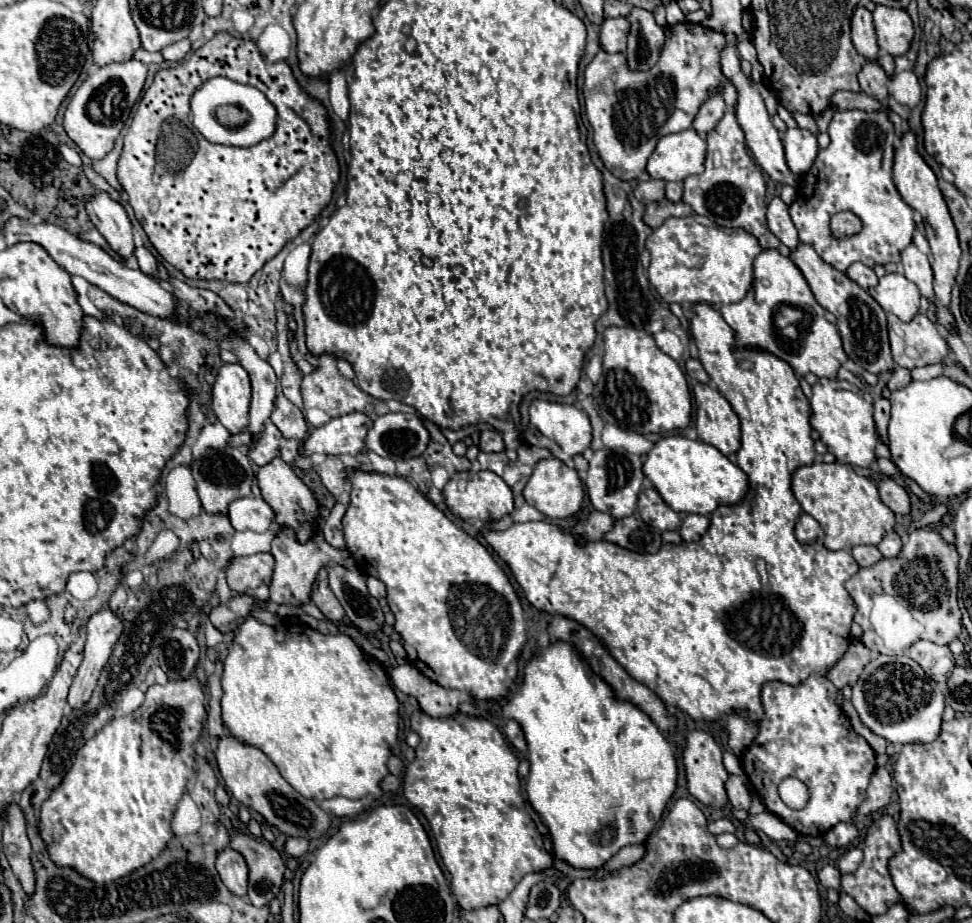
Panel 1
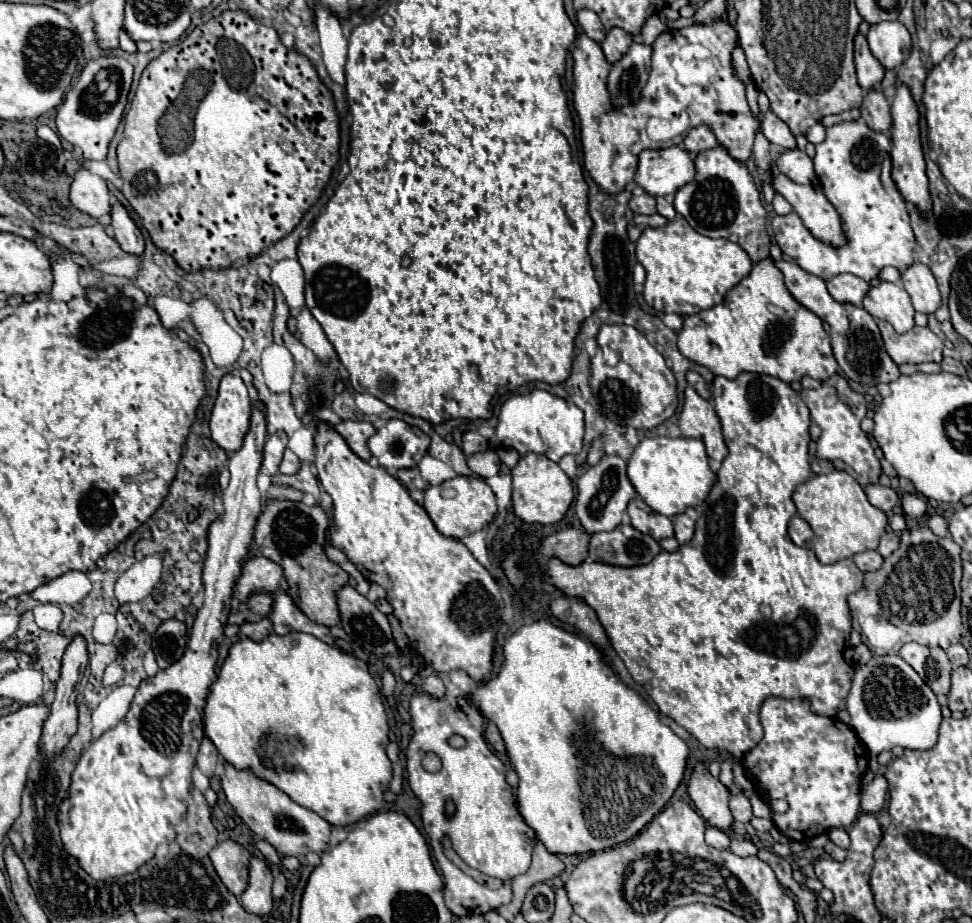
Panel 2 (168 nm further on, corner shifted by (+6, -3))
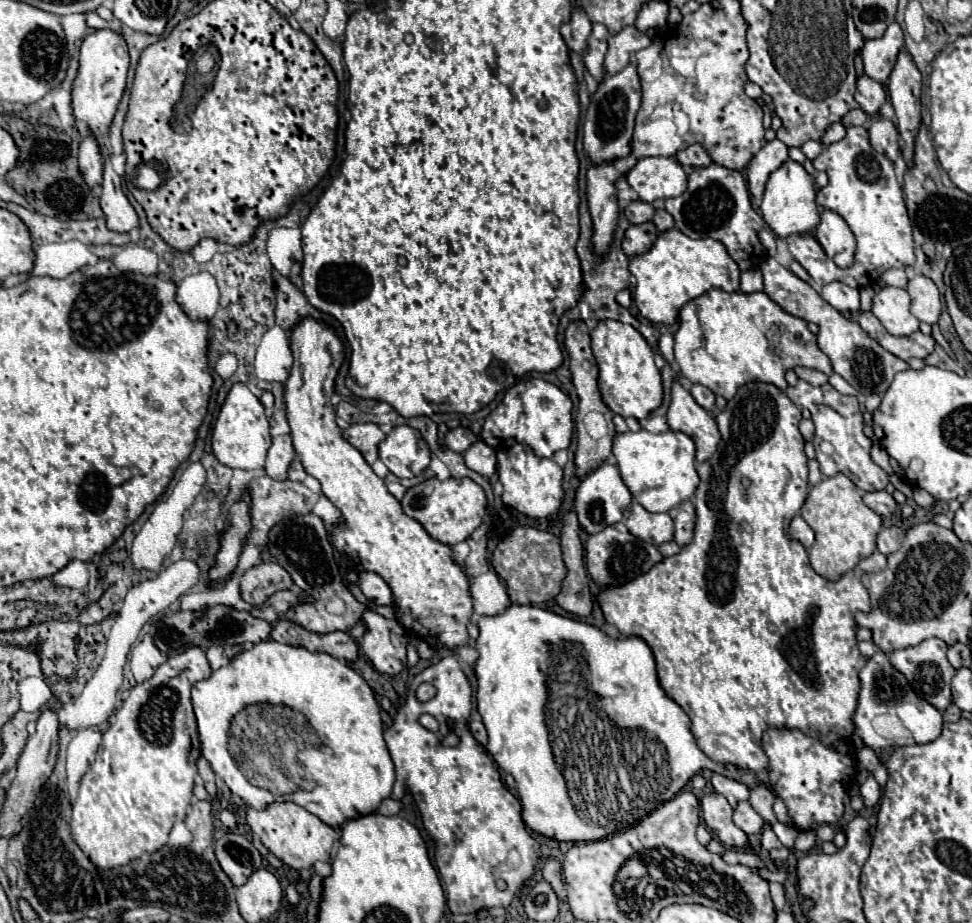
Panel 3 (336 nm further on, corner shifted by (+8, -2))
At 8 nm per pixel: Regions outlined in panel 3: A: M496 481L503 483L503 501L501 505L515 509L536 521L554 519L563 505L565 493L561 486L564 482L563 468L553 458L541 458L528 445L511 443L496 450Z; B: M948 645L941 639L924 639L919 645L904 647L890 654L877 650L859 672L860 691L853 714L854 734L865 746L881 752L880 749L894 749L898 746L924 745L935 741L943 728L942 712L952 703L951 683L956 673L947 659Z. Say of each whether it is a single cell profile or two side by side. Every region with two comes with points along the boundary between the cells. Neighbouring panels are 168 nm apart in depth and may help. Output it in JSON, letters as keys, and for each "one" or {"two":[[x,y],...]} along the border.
{"A":"one","B":{"two":[[888,654],[888,660],[904,676],[910,686],[933,706],[942,711]]}}

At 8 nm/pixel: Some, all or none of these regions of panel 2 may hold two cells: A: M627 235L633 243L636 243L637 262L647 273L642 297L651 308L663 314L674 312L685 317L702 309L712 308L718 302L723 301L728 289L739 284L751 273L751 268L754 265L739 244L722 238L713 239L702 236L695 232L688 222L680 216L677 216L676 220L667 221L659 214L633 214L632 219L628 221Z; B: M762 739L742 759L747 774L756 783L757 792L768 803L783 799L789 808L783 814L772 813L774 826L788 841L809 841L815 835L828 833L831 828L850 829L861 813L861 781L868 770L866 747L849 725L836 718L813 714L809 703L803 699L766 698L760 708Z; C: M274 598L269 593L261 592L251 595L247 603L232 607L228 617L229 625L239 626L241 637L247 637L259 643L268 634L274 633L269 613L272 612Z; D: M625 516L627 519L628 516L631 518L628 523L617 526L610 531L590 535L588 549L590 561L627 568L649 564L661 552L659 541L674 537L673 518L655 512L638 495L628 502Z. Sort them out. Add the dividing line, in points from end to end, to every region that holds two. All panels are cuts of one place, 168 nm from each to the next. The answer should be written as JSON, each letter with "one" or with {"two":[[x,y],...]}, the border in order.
{"A":{"two":[[668,221],[661,227],[648,227],[636,242]]},"B":"one","C":{"two":[[268,617],[262,617],[256,621],[245,621],[239,626]]},"D":{"two":[[628,523],[639,531],[651,535],[658,541]]}}

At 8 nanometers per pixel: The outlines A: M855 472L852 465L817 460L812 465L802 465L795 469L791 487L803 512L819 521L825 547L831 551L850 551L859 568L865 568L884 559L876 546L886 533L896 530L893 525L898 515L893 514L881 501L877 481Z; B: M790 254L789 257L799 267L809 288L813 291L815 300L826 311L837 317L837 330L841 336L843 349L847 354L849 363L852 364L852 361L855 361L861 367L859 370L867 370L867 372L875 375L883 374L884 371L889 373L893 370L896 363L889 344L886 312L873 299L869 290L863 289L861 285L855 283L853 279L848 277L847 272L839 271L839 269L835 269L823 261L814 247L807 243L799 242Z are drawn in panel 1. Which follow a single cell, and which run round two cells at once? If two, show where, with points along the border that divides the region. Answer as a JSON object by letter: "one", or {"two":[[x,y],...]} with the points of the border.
{"A":{"two":[[875,546],[872,544],[858,544],[849,550]]},"B":"one"}

